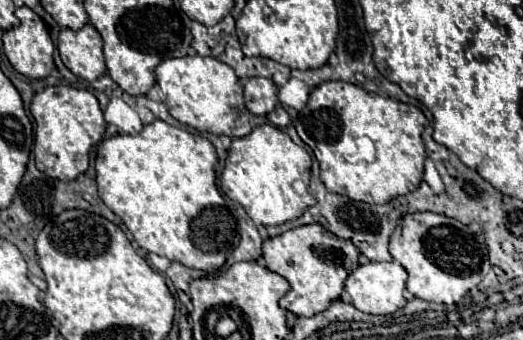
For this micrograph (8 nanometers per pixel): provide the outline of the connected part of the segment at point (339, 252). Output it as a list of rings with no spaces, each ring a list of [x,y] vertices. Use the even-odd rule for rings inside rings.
[[[310,223],[266,239],[262,243],[262,257],[270,271],[282,275],[290,283],[290,291],[280,299],[280,307],[294,315],[312,317],[326,311],[330,303],[340,297],[344,279],[352,265],[358,263],[358,249],[348,239],[336,237],[318,223]]]

